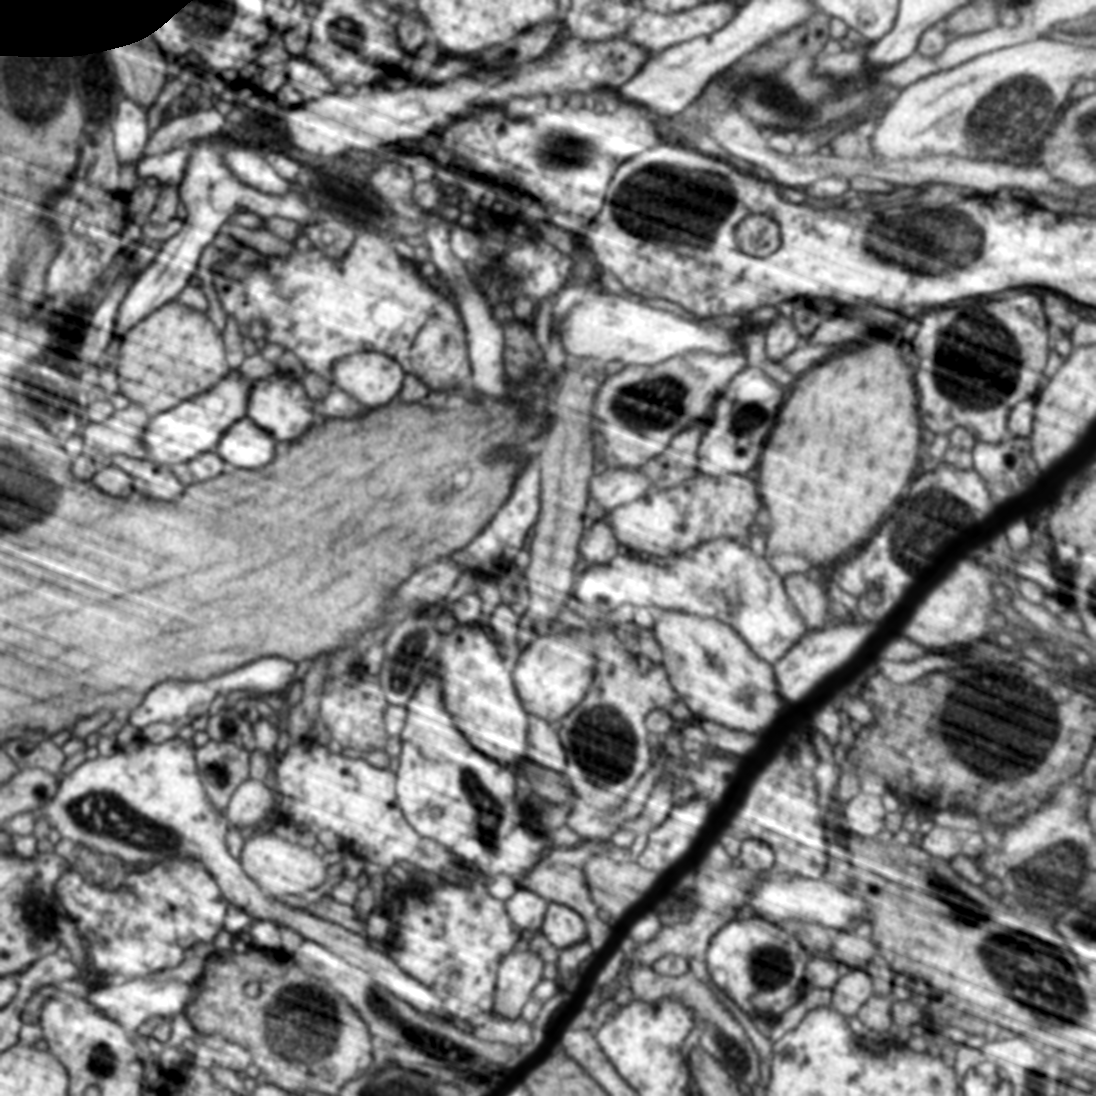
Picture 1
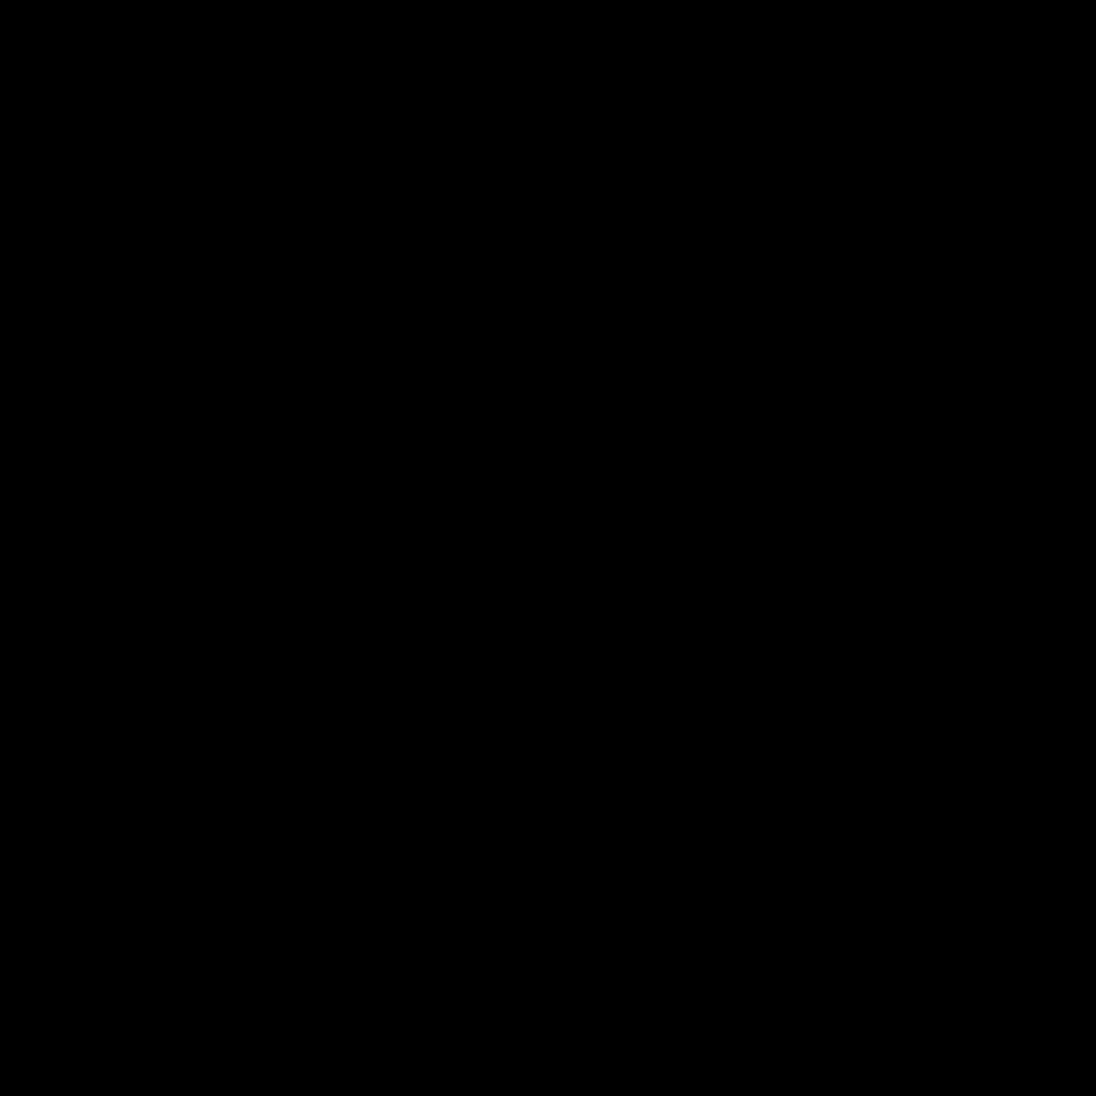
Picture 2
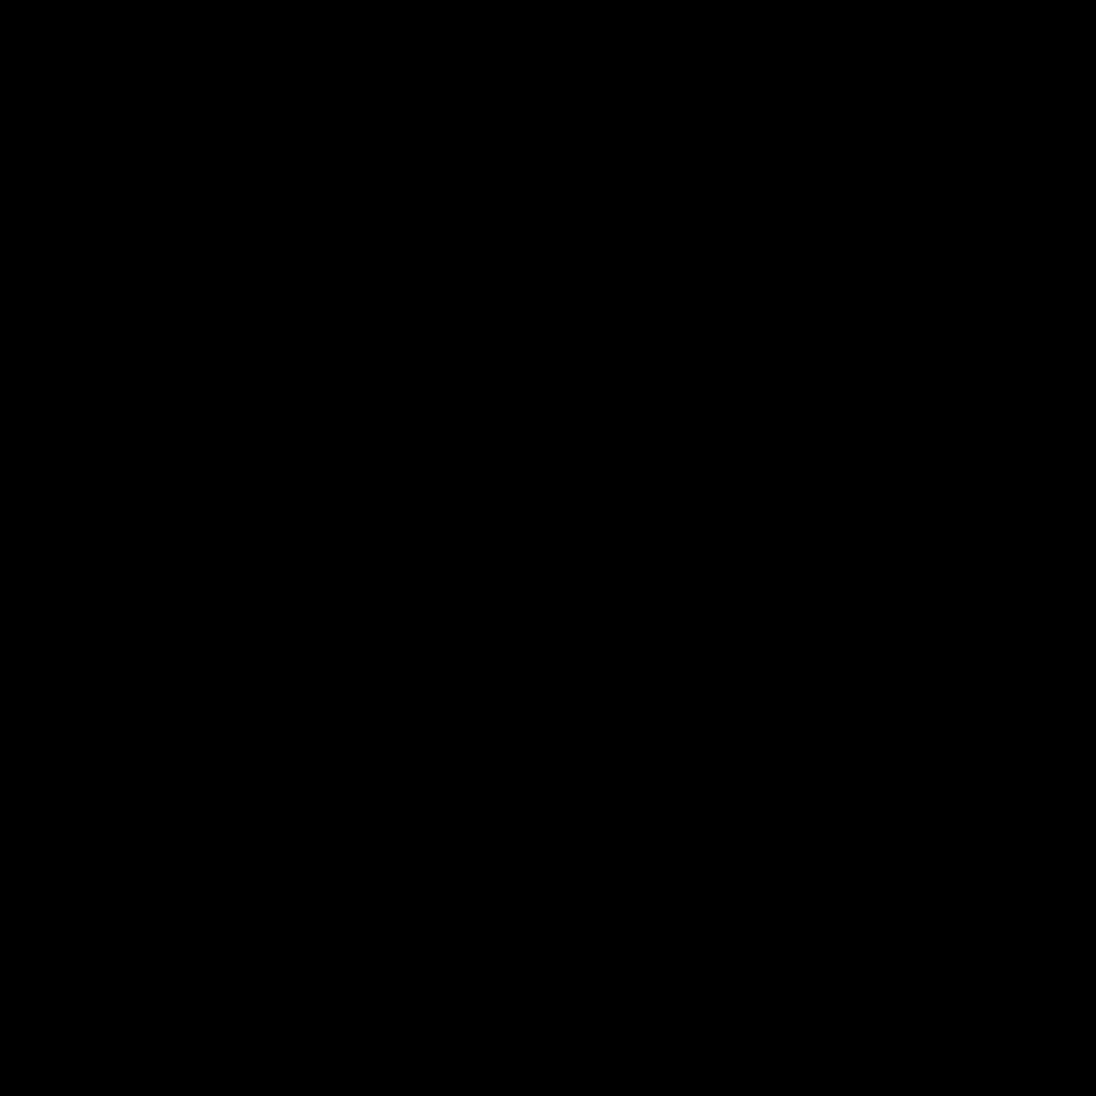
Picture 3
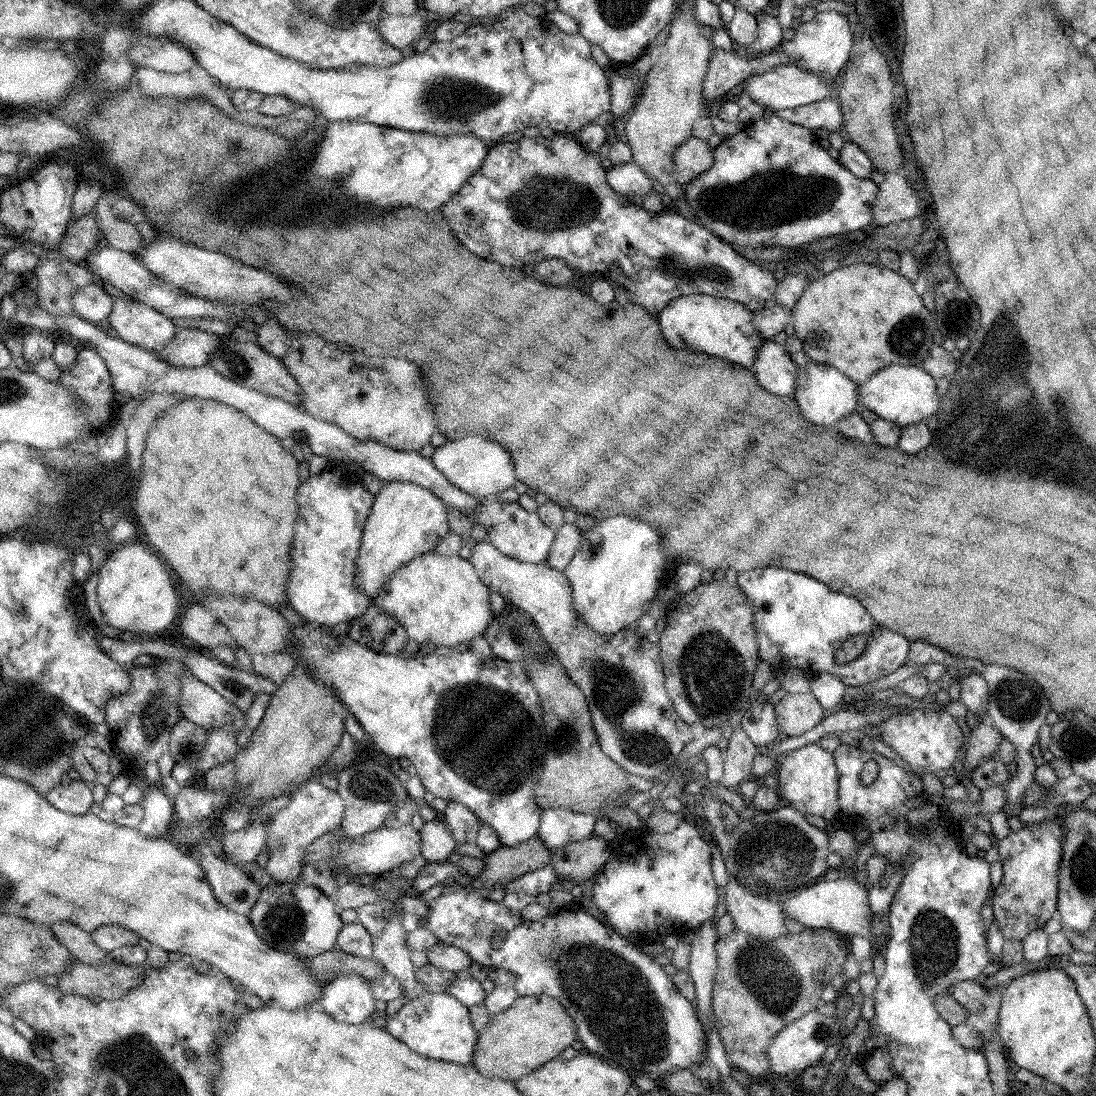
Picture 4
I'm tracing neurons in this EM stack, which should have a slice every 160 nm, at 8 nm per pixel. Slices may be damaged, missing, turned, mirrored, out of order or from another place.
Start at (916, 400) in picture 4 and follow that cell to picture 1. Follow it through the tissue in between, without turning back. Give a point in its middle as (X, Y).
(197, 426)

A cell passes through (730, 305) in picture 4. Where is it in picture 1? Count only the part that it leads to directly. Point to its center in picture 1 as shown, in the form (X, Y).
(374, 379)

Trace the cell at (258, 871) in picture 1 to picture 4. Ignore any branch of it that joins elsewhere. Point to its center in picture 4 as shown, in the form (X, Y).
(806, 778)

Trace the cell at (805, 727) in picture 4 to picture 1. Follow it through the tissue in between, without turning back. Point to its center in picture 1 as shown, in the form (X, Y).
(250, 806)

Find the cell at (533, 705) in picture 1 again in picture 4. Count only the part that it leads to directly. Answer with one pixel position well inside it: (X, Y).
(439, 600)

